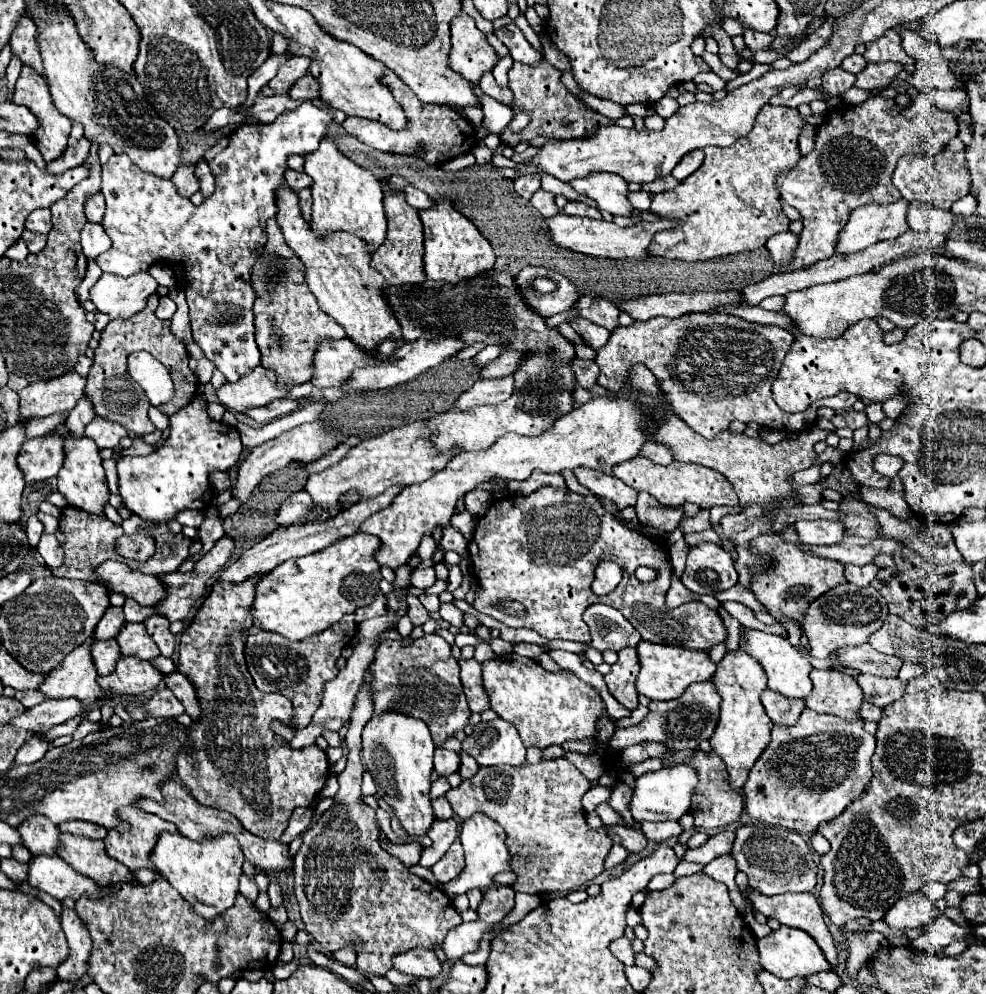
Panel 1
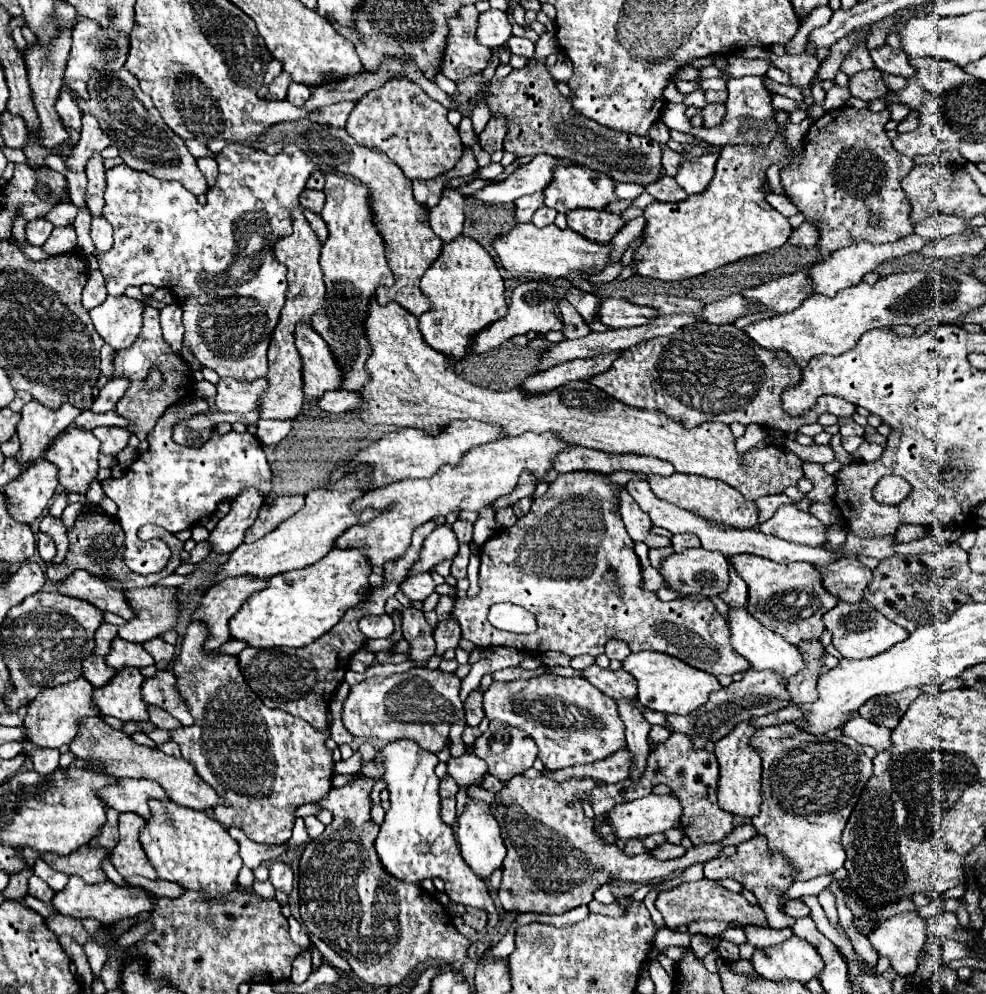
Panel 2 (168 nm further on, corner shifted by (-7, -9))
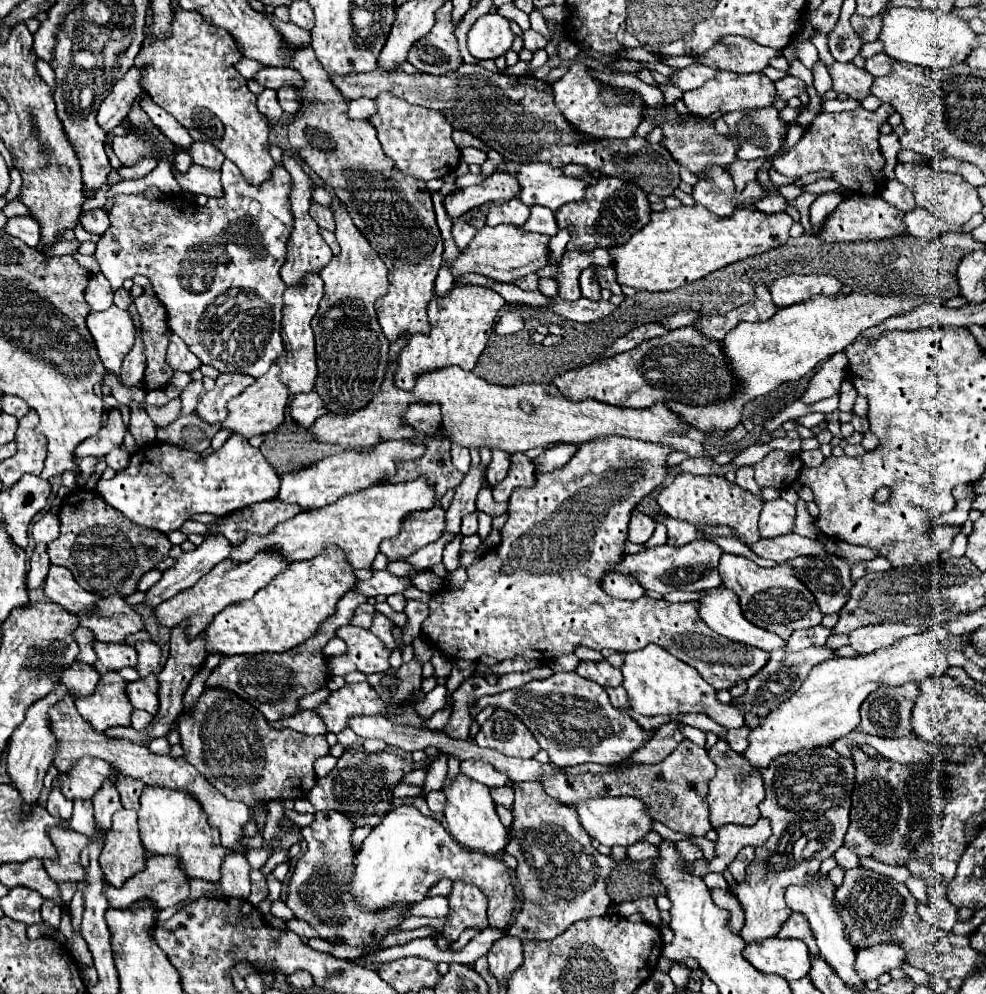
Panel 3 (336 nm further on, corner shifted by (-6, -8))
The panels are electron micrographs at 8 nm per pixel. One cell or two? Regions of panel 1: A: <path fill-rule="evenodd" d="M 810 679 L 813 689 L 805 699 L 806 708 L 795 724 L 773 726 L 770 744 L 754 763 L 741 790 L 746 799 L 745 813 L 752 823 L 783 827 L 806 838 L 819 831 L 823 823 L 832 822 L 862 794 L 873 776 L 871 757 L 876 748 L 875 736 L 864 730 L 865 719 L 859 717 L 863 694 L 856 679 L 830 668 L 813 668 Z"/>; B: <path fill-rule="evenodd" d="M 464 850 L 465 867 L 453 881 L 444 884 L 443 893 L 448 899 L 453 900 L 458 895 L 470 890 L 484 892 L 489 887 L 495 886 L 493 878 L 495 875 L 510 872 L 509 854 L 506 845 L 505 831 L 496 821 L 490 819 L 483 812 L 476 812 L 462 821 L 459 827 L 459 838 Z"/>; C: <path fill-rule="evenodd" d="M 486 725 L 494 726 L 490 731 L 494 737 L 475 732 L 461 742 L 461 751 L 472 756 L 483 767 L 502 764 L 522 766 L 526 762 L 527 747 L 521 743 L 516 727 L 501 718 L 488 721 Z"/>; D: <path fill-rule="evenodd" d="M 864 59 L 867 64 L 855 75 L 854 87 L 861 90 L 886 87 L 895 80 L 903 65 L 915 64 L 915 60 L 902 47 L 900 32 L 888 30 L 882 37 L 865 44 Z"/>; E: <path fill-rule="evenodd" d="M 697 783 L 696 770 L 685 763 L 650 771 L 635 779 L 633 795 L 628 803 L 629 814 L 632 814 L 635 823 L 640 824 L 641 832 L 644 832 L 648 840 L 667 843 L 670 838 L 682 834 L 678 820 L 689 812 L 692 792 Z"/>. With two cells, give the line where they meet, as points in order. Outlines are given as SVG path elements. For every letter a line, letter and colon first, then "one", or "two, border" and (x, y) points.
A: two, border (806, 708), (808, 707), (818, 712), (836, 714), (845, 721), (851, 721), (858, 717)
B: one
C: one
D: two, border (867, 62), (893, 61), (898, 62), (901, 66)
E: two, border (677, 821), (661, 820), (642, 821), (639, 823)

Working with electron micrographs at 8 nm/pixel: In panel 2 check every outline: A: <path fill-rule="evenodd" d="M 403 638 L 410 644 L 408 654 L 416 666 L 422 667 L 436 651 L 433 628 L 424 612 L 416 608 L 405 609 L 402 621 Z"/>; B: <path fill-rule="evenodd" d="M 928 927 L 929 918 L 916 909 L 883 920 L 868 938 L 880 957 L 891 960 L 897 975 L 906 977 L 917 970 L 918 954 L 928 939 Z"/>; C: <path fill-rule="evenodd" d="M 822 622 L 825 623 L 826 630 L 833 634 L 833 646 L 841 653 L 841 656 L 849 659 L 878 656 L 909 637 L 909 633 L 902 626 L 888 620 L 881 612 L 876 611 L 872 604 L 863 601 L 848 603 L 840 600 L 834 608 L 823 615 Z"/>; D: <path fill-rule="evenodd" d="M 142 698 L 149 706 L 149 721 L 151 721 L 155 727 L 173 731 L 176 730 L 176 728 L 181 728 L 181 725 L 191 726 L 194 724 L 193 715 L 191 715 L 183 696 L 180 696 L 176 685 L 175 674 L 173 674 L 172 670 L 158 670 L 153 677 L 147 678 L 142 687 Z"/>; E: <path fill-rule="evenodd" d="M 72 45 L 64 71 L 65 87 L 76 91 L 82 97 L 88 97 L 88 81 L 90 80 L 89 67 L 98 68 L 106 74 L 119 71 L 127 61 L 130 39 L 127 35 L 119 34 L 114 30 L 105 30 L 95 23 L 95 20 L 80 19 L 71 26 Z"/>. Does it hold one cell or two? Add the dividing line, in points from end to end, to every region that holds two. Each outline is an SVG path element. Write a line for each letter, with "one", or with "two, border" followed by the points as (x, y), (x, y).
A: one
B: one
C: one
D: two, border (149, 706), (152, 704), (166, 710), (182, 724)
E: one

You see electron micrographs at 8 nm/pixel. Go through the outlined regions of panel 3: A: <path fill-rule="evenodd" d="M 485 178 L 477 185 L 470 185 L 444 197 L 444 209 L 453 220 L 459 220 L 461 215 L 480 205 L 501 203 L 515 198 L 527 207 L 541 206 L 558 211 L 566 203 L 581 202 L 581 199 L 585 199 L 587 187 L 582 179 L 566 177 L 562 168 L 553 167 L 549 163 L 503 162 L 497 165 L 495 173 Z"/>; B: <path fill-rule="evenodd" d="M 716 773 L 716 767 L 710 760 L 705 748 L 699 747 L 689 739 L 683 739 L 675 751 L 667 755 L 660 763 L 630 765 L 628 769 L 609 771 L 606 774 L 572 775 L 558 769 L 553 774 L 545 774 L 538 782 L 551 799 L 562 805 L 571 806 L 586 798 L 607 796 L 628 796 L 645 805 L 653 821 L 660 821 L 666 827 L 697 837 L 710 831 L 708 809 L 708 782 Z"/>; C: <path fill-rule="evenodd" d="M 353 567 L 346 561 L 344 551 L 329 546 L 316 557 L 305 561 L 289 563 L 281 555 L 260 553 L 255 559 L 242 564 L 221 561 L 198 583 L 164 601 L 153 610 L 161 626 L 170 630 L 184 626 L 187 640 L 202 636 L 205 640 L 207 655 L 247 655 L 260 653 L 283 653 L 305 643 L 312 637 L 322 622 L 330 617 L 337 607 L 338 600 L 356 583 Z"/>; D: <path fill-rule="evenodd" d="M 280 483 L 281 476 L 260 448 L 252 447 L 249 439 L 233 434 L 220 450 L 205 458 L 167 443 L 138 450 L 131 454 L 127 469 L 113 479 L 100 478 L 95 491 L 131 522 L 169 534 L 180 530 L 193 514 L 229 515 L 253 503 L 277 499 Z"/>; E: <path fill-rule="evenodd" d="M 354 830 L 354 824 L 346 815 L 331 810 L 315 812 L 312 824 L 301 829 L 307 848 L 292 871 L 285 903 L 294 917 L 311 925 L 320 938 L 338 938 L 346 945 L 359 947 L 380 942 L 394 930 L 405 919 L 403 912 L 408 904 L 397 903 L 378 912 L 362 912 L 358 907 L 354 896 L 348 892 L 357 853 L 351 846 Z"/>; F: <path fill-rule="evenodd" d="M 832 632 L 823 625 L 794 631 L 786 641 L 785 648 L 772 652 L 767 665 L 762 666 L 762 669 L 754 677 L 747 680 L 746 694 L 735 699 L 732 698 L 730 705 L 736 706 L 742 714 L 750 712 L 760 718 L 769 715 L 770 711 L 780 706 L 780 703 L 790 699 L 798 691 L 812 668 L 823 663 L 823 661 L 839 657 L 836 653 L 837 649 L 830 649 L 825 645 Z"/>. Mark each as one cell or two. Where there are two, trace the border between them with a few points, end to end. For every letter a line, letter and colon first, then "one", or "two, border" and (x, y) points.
A: two, border (495, 172), (507, 172), (513, 176), (518, 186), (515, 197)
B: one
C: two, border (289, 564), (248, 599), (237, 600), (222, 608), (199, 635)
D: one
E: one
F: two, border (824, 644), (811, 645), (799, 650), (785, 648)

